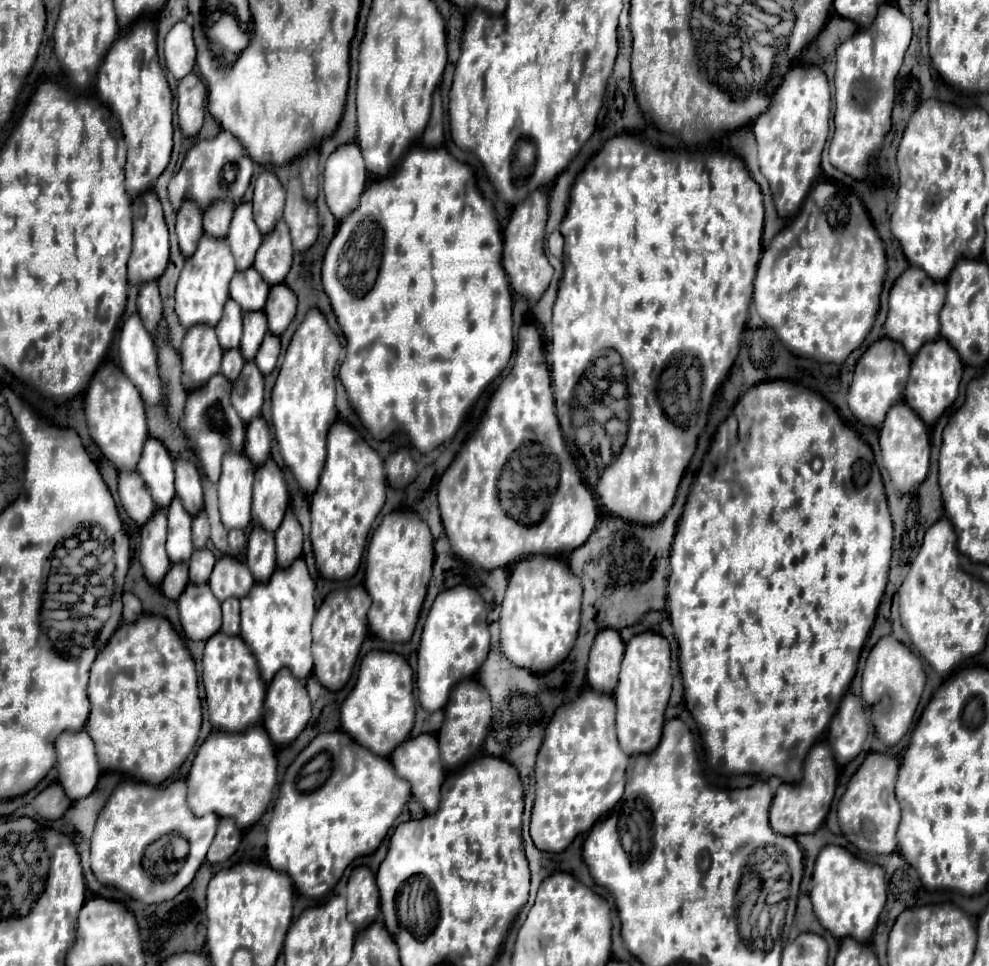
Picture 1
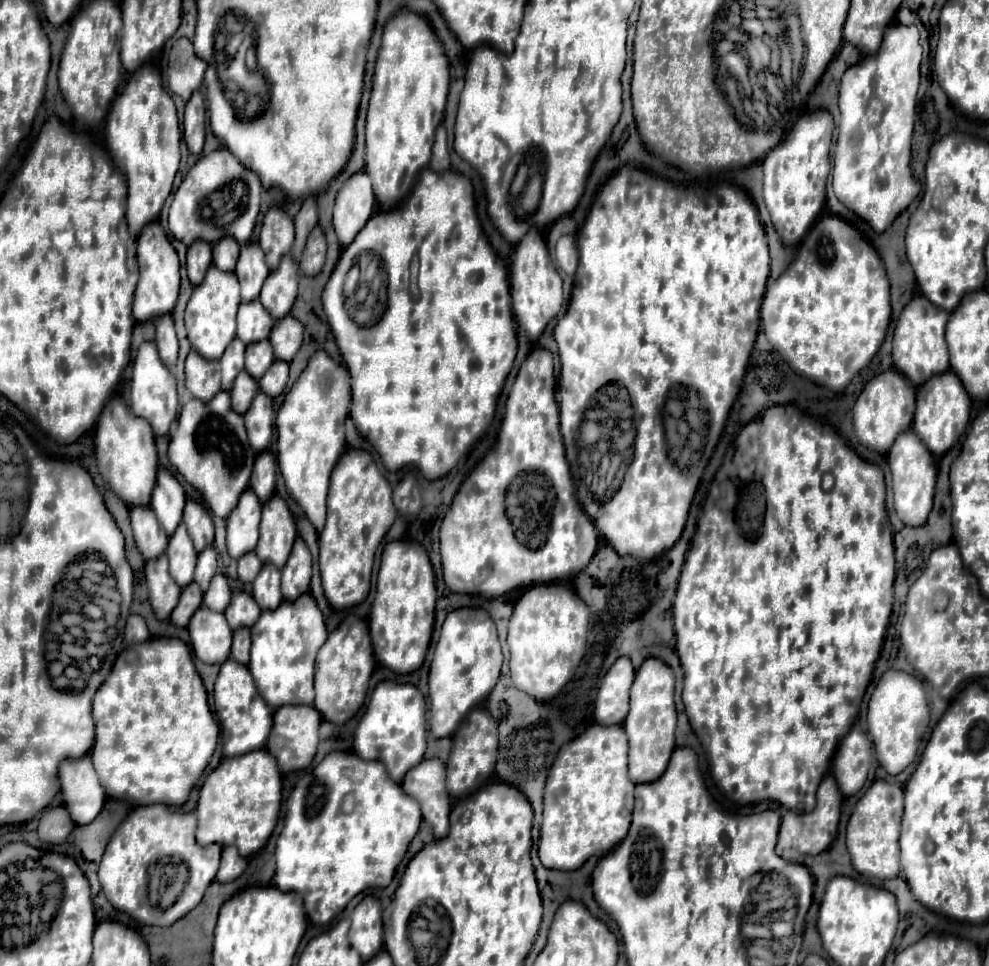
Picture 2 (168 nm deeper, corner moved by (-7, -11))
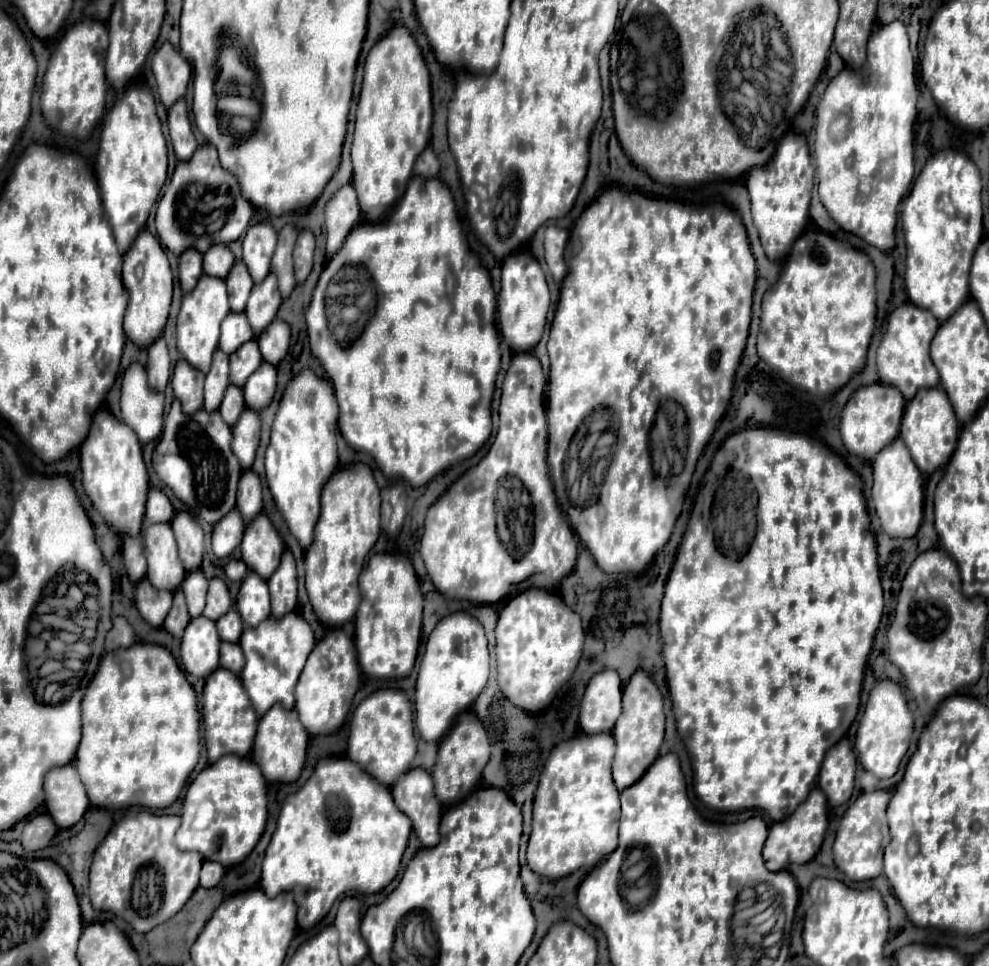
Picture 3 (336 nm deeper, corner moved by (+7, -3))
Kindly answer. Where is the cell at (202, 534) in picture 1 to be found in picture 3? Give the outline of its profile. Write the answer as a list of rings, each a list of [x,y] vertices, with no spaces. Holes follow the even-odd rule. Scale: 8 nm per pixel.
[[[201,570],[187,574],[187,578],[181,584],[185,596],[187,596],[187,606],[191,618],[197,618],[203,614],[205,600],[207,600],[207,578],[203,576]]]

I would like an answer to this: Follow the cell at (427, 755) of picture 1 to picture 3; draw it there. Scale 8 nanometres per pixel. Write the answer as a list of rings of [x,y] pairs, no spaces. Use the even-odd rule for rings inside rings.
[[[415,768],[409,770],[397,784],[391,788],[393,800],[397,808],[409,816],[413,822],[413,830],[419,836],[425,848],[433,848],[439,844],[439,820],[441,820],[441,804],[433,792],[431,774]]]

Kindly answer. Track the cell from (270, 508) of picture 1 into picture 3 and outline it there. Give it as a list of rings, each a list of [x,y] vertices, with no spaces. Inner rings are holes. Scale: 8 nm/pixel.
[[[265,514],[257,516],[257,520],[245,528],[241,554],[247,568],[263,580],[269,580],[269,576],[277,570],[283,554],[283,542]]]

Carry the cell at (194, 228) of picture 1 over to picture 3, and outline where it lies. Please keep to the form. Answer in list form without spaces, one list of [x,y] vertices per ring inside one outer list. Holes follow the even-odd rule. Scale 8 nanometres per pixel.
[[[193,248],[189,252],[183,252],[179,256],[179,282],[185,294],[197,286],[201,274],[203,274],[203,256],[199,252],[193,252]]]

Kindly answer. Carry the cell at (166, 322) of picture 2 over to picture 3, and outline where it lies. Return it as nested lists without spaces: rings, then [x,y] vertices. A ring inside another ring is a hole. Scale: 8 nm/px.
[[[157,338],[149,350],[149,360],[147,360],[147,384],[155,392],[165,392],[165,386],[171,376],[171,364],[169,364],[169,354],[163,338]]]

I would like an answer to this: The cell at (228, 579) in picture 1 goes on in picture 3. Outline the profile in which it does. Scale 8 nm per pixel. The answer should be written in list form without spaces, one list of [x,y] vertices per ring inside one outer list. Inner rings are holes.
[[[231,610],[225,616],[221,616],[221,620],[217,620],[217,630],[219,630],[219,638],[223,642],[239,642],[241,632],[243,632],[243,624],[241,624],[241,616]]]

